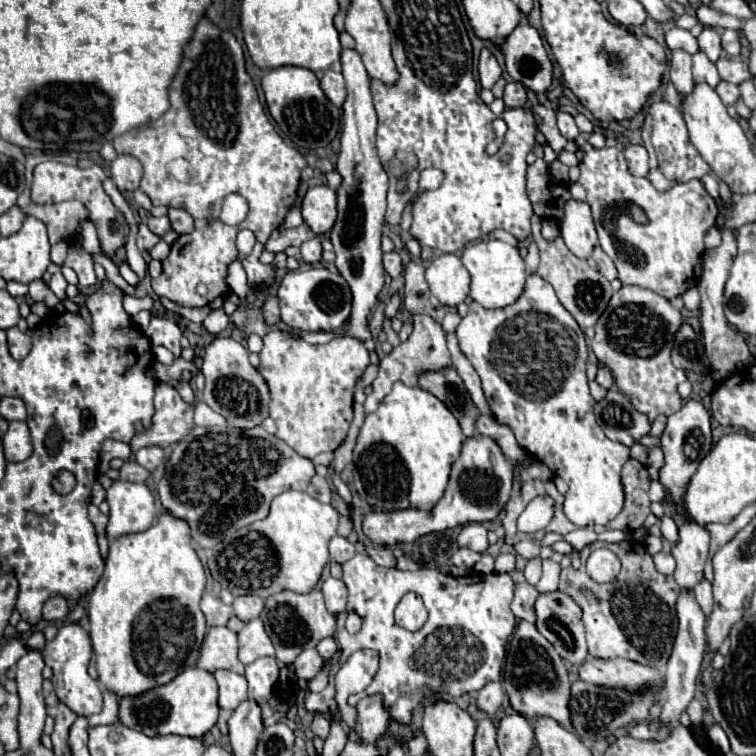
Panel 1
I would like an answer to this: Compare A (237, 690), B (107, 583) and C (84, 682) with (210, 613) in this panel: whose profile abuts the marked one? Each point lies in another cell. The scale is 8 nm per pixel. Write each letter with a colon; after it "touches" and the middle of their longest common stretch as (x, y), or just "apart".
A: apart
B: touches (202, 610)
C: apart

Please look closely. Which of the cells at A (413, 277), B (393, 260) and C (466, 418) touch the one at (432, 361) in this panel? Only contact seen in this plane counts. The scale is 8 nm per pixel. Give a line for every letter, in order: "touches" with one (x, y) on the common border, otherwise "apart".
A: touches (430, 316)
B: apart
C: touches (430, 369)

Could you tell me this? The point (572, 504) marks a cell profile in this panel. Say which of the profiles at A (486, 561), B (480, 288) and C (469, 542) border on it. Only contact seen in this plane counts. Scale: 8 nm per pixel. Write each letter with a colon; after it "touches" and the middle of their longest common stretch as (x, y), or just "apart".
A: apart
B: touches (505, 305)
C: apart

